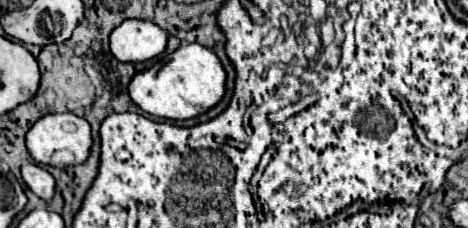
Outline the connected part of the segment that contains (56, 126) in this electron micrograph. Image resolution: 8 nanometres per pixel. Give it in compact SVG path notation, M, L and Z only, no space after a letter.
M73 113L47 115L47 117L39 119L27 133L27 149L29 149L31 157L39 165L51 165L51 167L59 167L59 169L85 163L89 157L91 145L93 145L91 125Z

